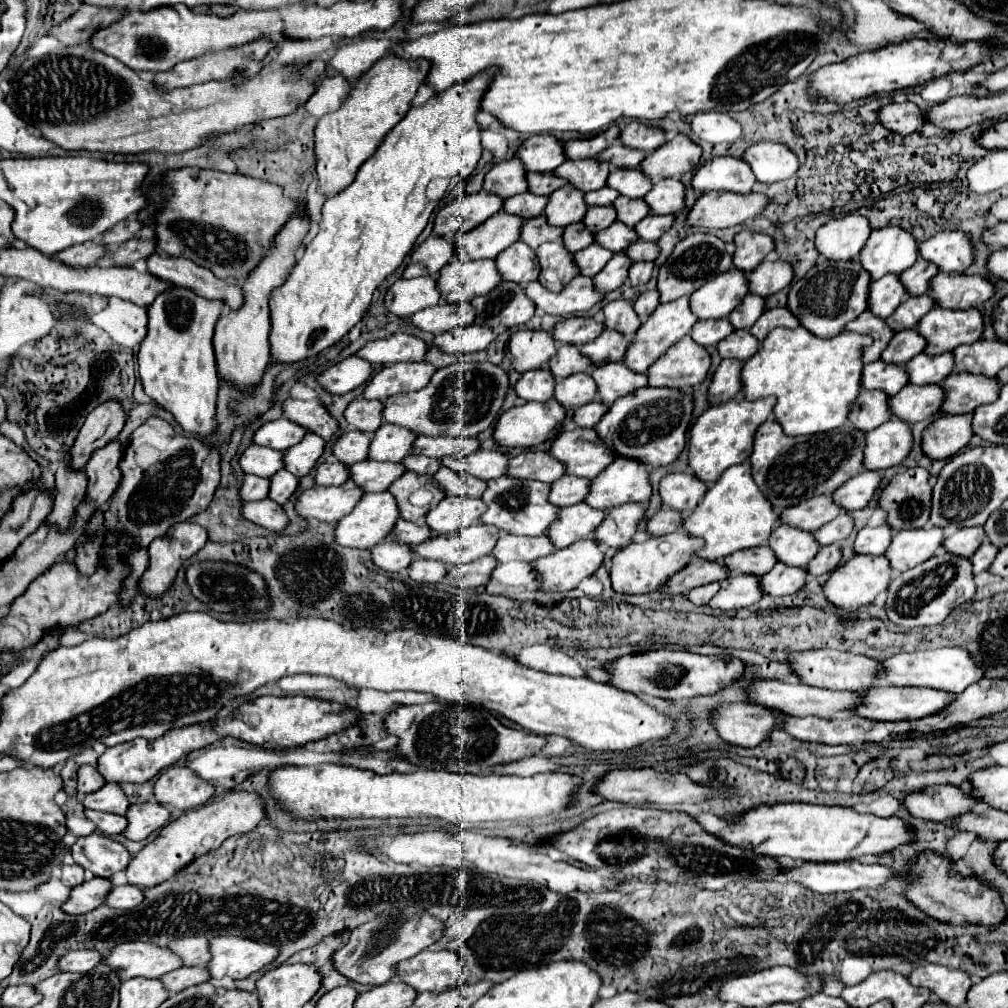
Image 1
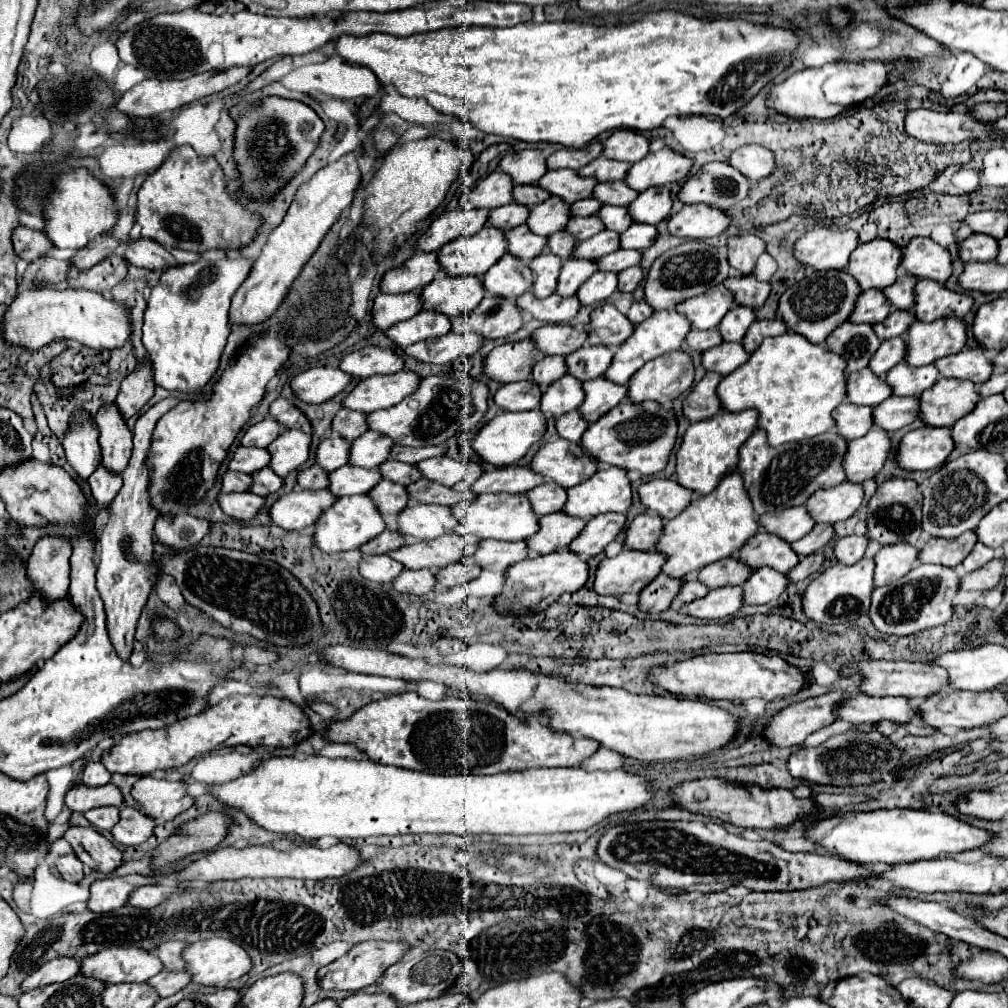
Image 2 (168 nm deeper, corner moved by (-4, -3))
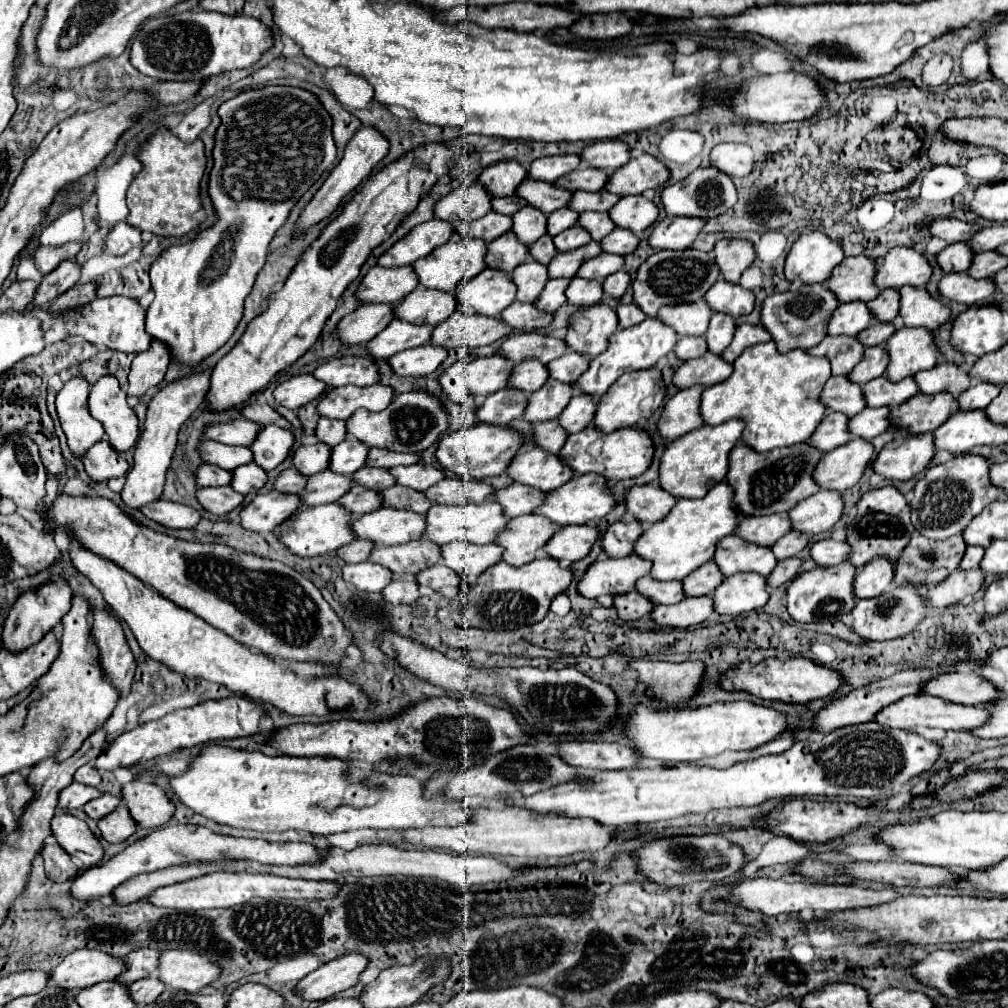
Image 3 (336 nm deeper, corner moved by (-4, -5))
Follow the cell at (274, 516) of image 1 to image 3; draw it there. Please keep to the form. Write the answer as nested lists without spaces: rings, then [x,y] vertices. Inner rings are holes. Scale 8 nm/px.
[[[206,487],[196,491],[196,499],[204,511],[210,511],[214,515],[224,515],[236,509],[244,501],[244,495],[236,493],[232,487]]]

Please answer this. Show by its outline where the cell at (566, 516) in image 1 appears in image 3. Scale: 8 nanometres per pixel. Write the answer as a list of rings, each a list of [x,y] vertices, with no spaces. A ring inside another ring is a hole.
[[[522,515],[508,521],[508,527],[496,537],[496,545],[504,547],[502,561],[512,567],[534,561],[536,551],[546,545],[558,527],[540,515]]]

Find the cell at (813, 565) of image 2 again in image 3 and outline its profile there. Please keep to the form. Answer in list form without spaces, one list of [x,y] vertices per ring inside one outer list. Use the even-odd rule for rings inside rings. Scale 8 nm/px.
[[[790,557],[790,559],[784,559],[784,561],[778,561],[776,569],[772,571],[772,575],[768,575],[766,583],[770,589],[776,589],[784,583],[788,583],[796,573],[798,573],[798,567],[800,567],[800,559],[798,557]]]

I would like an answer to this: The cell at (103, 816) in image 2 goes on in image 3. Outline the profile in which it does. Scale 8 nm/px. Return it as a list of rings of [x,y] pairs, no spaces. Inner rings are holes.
[[[102,793],[98,799],[92,799],[92,803],[84,805],[82,809],[84,809],[84,813],[86,813],[88,817],[100,819],[100,817],[112,813],[118,805],[120,805],[120,797],[114,797],[114,795],[110,795],[110,793]]]

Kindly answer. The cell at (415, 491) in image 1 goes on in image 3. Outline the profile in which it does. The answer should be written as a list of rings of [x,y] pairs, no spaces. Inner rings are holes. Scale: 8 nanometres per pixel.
[[[354,485],[352,491],[348,491],[348,495],[342,495],[338,499],[338,503],[342,503],[342,507],[346,507],[346,511],[352,515],[364,515],[382,507],[380,493],[370,491],[362,485]]]

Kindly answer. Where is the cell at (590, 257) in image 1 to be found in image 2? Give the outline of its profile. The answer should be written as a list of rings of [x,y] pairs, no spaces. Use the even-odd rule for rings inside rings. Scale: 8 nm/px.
[[[570,257],[564,261],[562,273],[558,277],[558,295],[570,297],[576,293],[576,289],[596,273],[596,261],[580,261],[578,257]]]

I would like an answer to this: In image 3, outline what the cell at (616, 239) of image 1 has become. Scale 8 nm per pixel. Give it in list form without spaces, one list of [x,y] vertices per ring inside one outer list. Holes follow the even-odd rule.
[[[590,241],[586,247],[580,247],[576,251],[568,251],[568,253],[556,253],[552,257],[552,261],[546,265],[548,269],[548,277],[550,279],[560,279],[560,277],[574,277],[578,267],[594,257],[594,255],[600,255],[602,249],[600,249],[600,243],[598,241]]]

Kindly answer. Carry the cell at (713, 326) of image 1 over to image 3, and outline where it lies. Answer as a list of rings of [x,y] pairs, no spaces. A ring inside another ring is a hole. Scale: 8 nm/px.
[[[680,337],[674,353],[680,361],[688,361],[688,359],[696,359],[700,355],[704,355],[708,351],[704,337]]]

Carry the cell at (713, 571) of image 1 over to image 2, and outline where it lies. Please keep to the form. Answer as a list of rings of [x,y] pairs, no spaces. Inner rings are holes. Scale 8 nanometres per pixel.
[[[660,573],[650,585],[646,585],[640,593],[640,609],[648,613],[662,613],[670,609],[672,601],[676,599],[676,593],[680,593],[680,581],[684,579],[672,579],[666,577],[666,573]]]

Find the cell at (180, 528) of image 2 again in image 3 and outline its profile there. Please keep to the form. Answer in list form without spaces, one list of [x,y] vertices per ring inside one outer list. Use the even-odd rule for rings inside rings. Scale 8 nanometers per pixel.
[[[156,499],[140,509],[148,519],[154,519],[166,527],[192,529],[200,521],[200,513],[188,505]]]

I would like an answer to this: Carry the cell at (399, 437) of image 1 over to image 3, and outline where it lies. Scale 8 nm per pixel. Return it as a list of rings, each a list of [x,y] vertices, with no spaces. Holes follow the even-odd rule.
[[[348,437],[332,449],[328,469],[334,473],[340,473],[340,475],[352,475],[354,471],[358,471],[364,465],[366,455],[368,455],[368,447],[364,443],[358,443],[356,439]]]

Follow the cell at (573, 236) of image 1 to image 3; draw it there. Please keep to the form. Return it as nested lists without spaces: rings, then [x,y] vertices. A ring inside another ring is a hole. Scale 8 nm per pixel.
[[[542,235],[536,243],[532,243],[532,247],[528,247],[532,259],[536,259],[538,263],[546,265],[554,255],[556,255],[556,249],[554,249],[554,243],[552,243],[552,237],[550,235]]]

